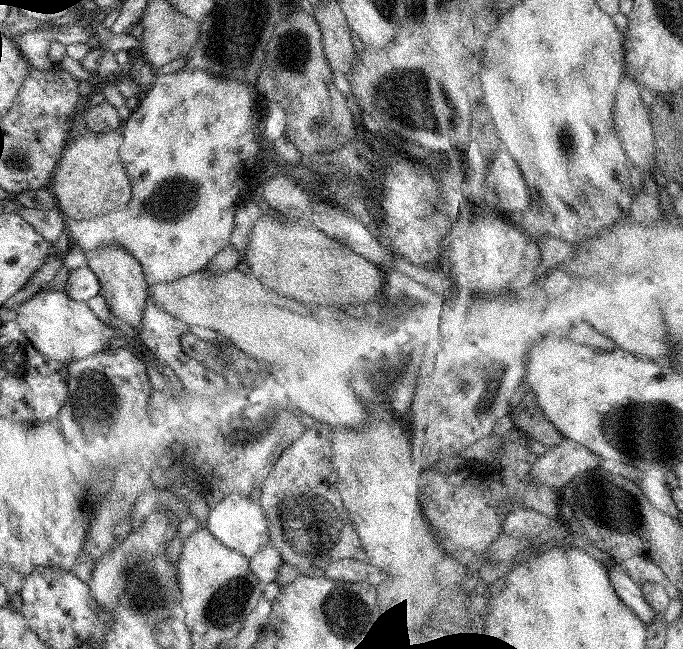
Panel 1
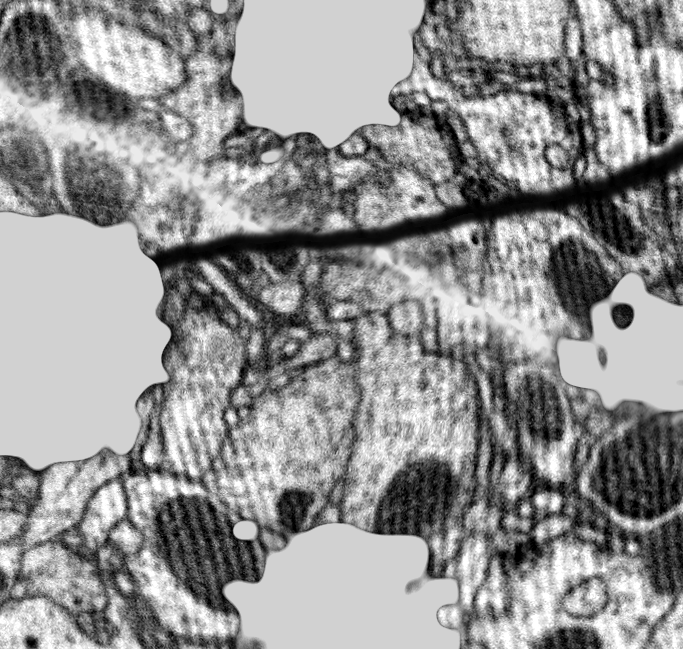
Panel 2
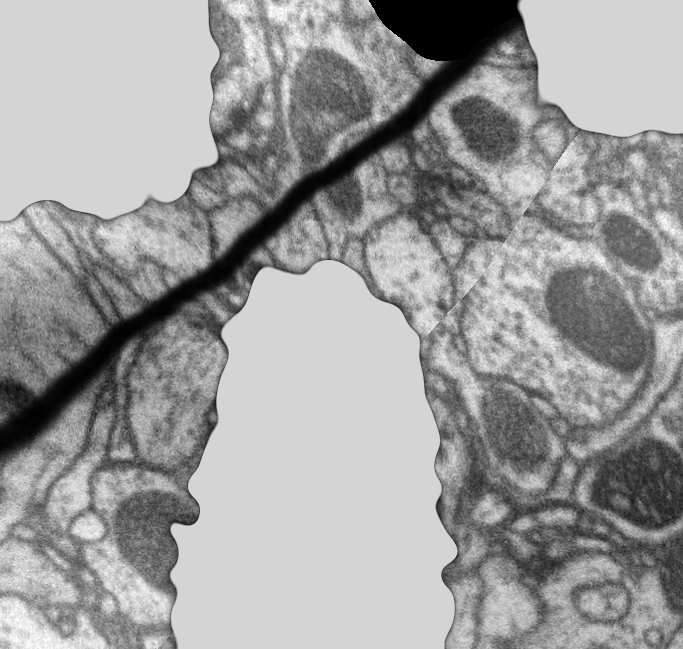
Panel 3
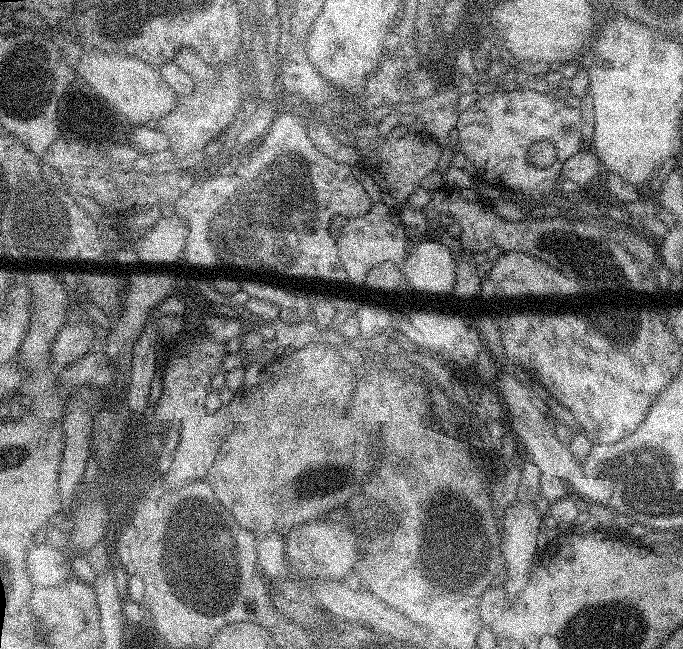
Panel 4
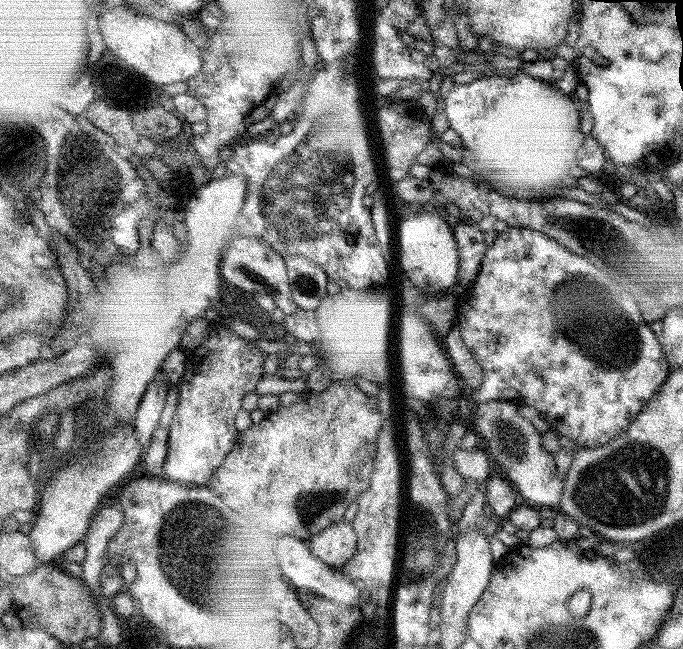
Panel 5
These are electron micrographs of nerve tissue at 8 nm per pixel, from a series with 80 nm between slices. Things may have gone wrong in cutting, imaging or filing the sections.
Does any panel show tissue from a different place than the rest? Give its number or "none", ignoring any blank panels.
1

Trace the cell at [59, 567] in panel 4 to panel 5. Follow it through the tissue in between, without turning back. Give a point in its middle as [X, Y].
[13, 554]

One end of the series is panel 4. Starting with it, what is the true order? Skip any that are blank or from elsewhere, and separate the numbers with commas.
4, 5, 2, 3

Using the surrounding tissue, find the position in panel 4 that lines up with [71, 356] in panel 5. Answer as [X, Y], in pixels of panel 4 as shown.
[51, 347]

